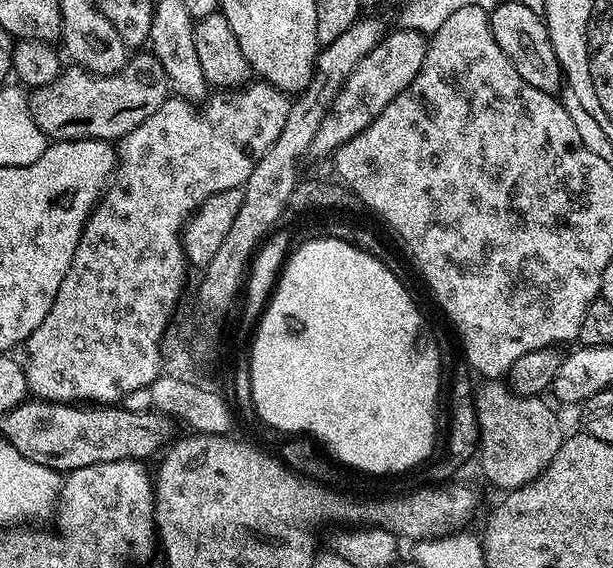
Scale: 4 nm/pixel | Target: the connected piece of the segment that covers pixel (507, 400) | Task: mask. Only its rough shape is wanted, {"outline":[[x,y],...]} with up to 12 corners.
{"outline":[[476,389],[479,461],[500,490],[532,482],[563,439],[541,396]]}

